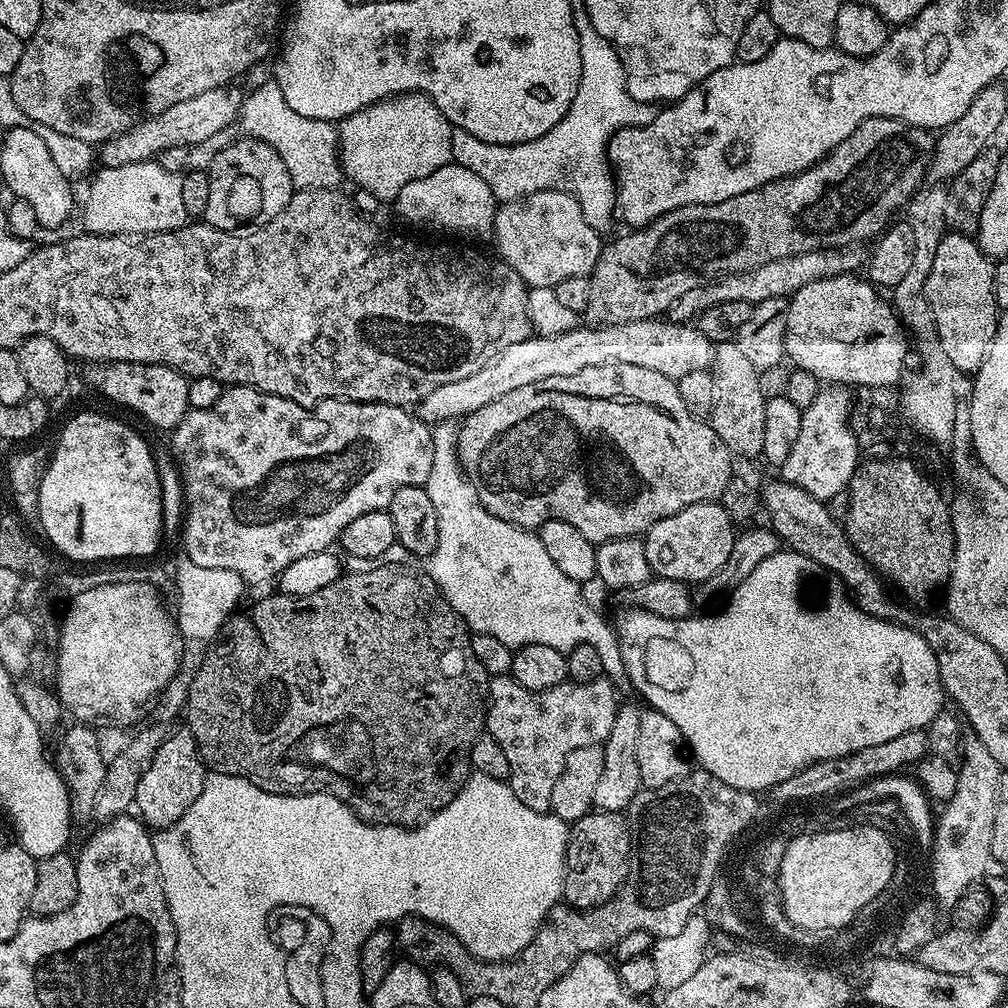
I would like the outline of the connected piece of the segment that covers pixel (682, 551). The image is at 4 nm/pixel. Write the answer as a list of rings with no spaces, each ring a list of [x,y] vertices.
[[[719,502],[691,504],[652,524],[643,537],[646,560],[656,576],[699,586],[726,566],[737,535],[732,519]]]

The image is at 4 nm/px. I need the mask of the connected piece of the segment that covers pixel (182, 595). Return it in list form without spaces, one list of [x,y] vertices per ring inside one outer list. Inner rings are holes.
[[[187,558],[175,561],[176,608],[174,619],[185,641],[208,640],[219,637],[224,624],[232,613],[241,607],[240,599],[244,596],[246,581],[234,574],[234,570],[218,570],[214,566],[197,566]]]

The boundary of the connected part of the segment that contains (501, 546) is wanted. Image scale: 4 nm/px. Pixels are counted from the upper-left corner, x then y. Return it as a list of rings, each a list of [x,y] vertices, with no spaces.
[[[443,420],[440,424],[431,425],[431,429],[434,438],[434,466],[430,468],[426,487],[430,502],[434,502],[434,510],[438,514],[438,546],[427,557],[426,575],[440,587],[442,595],[473,633],[490,634],[513,650],[521,648],[523,644],[537,644],[554,646],[554,650],[567,654],[574,650],[574,646],[594,646],[594,651],[602,658],[604,676],[621,693],[631,693],[633,687],[626,674],[626,662],[622,662],[620,639],[616,637],[615,627],[611,623],[607,624],[584,601],[584,596],[580,593],[581,585],[566,578],[566,574],[558,570],[557,564],[550,559],[550,554],[546,554],[546,546],[542,546],[535,531],[506,522],[490,514],[490,510],[480,504],[480,499],[476,497],[477,485],[463,471],[458,470],[457,425],[451,420]]]

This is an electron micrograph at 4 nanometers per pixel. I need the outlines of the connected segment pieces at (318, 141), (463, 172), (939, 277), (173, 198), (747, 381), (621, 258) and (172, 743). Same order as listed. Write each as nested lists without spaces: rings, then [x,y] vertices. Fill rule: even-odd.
[[[269,78],[262,84],[251,89],[252,93],[245,95],[242,100],[240,114],[236,118],[235,127],[240,128],[239,135],[244,138],[266,142],[286,162],[286,170],[290,174],[293,189],[301,188],[340,188],[342,182],[342,169],[340,166],[340,138],[338,128],[331,120],[306,118],[306,114],[298,114],[293,110],[286,98],[282,98],[282,90],[277,86],[275,79]]]
[[[455,162],[426,174],[426,178],[417,178],[402,190],[394,201],[396,212],[408,224],[425,224],[428,228],[437,228],[440,232],[453,232],[456,236],[484,236],[492,232],[492,223],[498,207],[497,193],[474,170]]]
[[[945,231],[944,237],[938,242],[938,250],[934,250],[934,262],[926,278],[924,296],[934,314],[936,339],[957,373],[975,374],[982,362],[986,362],[990,342],[994,342],[998,319],[994,278],[993,261],[971,235]]]
[[[143,160],[126,166],[101,167],[95,171],[82,210],[83,228],[95,236],[145,236],[169,232],[188,222],[183,205],[181,175],[162,169],[159,161]]]
[[[734,342],[716,345],[710,369],[714,378],[714,410],[710,426],[733,457],[757,456],[762,453],[763,427],[766,426],[766,391],[760,385],[761,369],[755,368]]]
[[[876,116],[872,120],[863,120],[854,130],[854,134],[850,134],[850,138],[846,138],[835,148],[829,152],[827,156],[818,164],[812,165],[802,173],[791,178],[783,180],[775,180],[772,184],[763,184],[762,187],[754,189],[753,192],[746,194],[738,194],[734,198],[726,198],[726,202],[714,202],[713,204],[691,204],[690,206],[682,206],[670,210],[666,214],[662,214],[653,220],[651,224],[646,224],[642,228],[625,231],[625,236],[620,236],[617,240],[612,240],[603,245],[600,250],[600,257],[594,266],[591,275],[592,285],[590,286],[590,302],[586,306],[586,310],[582,314],[583,319],[589,325],[603,326],[605,324],[621,324],[622,322],[634,322],[641,319],[644,304],[648,307],[647,315],[652,318],[659,317],[661,314],[667,313],[668,307],[674,302],[678,302],[678,298],[682,298],[682,294],[686,294],[686,290],[694,290],[694,286],[702,286],[709,284],[711,280],[722,278],[726,274],[738,274],[750,270],[754,266],[762,266],[762,262],[774,262],[776,258],[790,258],[794,254],[806,254],[807,252],[816,252],[820,248],[847,248],[849,246],[863,245],[863,240],[869,242],[875,241],[880,233],[893,223],[896,211],[903,209],[908,201],[921,191],[922,185],[928,176],[928,165],[932,163],[932,151],[936,148],[936,142],[933,133],[926,128],[919,128],[913,124],[907,124],[901,120],[894,118],[886,118],[885,116]]]
[[[181,730],[173,736],[172,733],[165,735],[158,754],[154,754],[146,774],[142,774],[142,782],[138,782],[134,808],[139,819],[152,830],[177,824],[186,814],[186,810],[194,806],[198,794],[202,794],[205,779],[206,765],[191,732]]]

